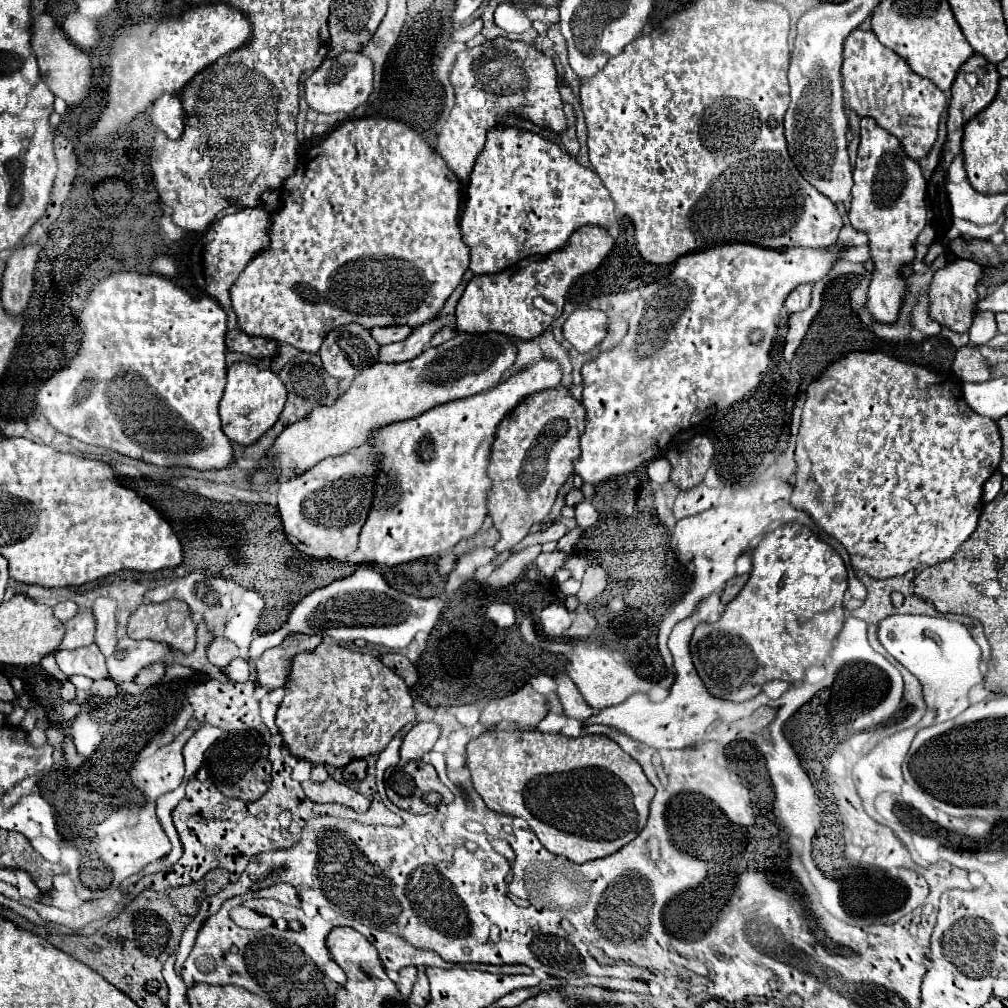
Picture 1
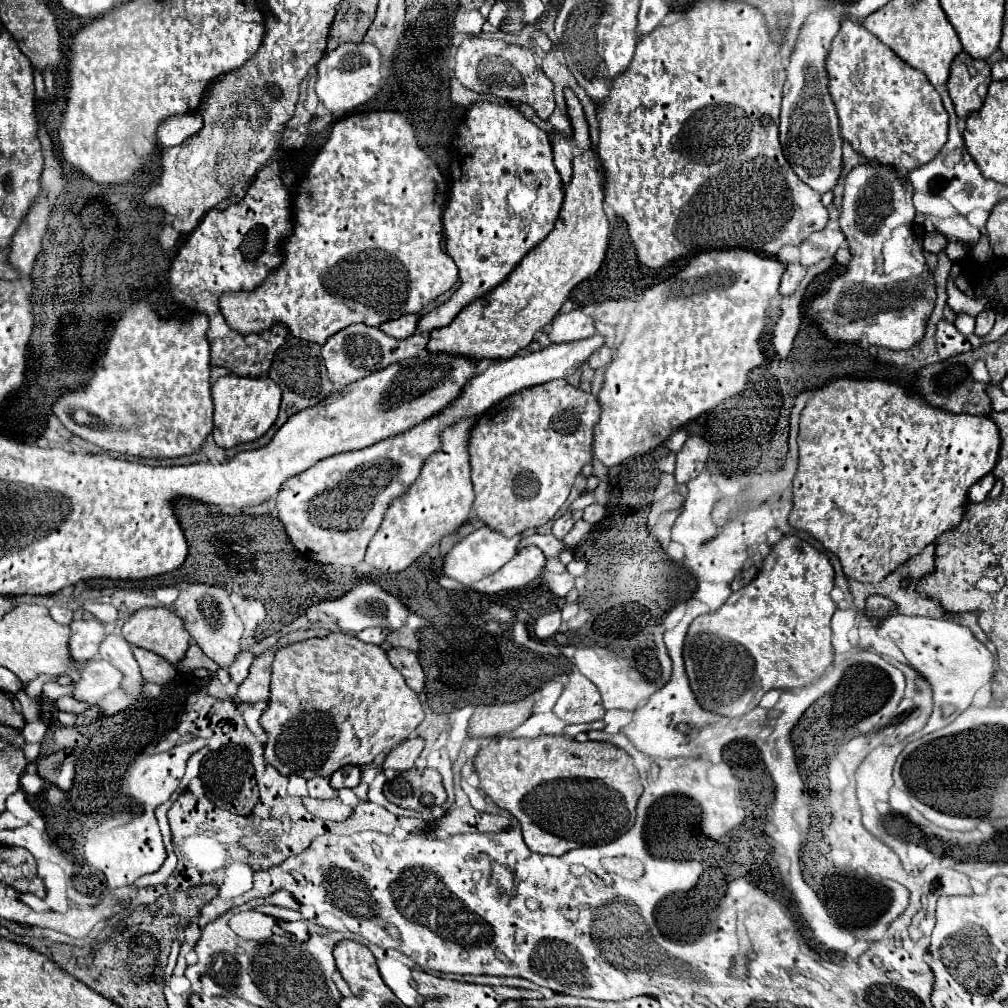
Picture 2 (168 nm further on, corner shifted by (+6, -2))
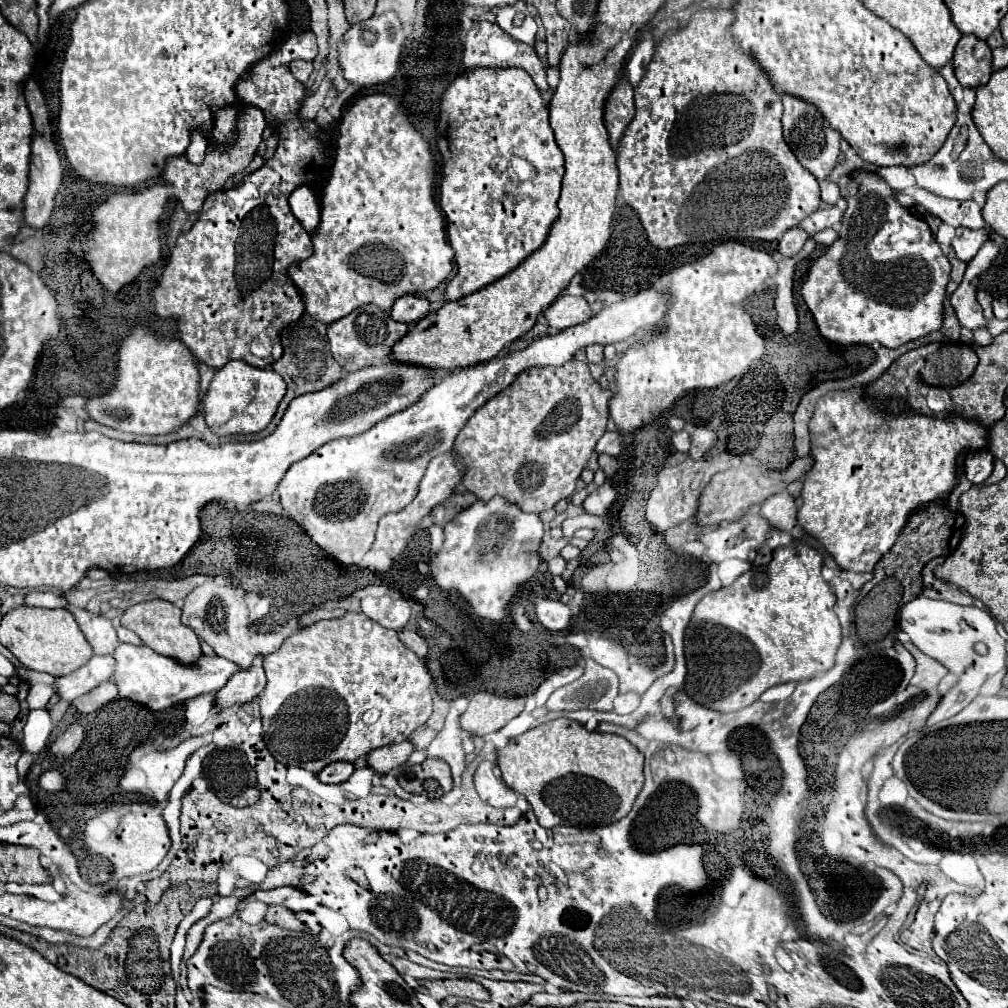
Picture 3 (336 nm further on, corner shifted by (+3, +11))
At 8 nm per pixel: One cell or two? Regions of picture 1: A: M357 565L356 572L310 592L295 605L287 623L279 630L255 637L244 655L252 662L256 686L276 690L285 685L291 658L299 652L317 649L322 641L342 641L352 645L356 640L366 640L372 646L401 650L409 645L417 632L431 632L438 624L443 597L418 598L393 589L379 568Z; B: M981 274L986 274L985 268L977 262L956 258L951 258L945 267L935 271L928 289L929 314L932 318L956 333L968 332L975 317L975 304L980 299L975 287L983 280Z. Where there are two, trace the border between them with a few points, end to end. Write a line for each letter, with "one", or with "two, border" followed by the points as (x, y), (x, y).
A: two, border (325, 639), (318, 633), (290, 633), (277, 645), (269, 647), (252, 662)
B: one

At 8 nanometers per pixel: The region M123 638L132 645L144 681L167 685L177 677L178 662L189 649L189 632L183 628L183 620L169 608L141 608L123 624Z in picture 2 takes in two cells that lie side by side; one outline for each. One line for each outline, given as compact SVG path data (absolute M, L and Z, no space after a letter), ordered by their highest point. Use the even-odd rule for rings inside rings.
M141 608L123 624L123 638L132 647L143 648L165 658L172 666L185 657L189 649L189 632L183 628L183 620L169 608Z
M134 647L132 652L140 671L142 671L144 681L167 685L179 674L175 666L172 666L165 658L154 652L138 647Z

